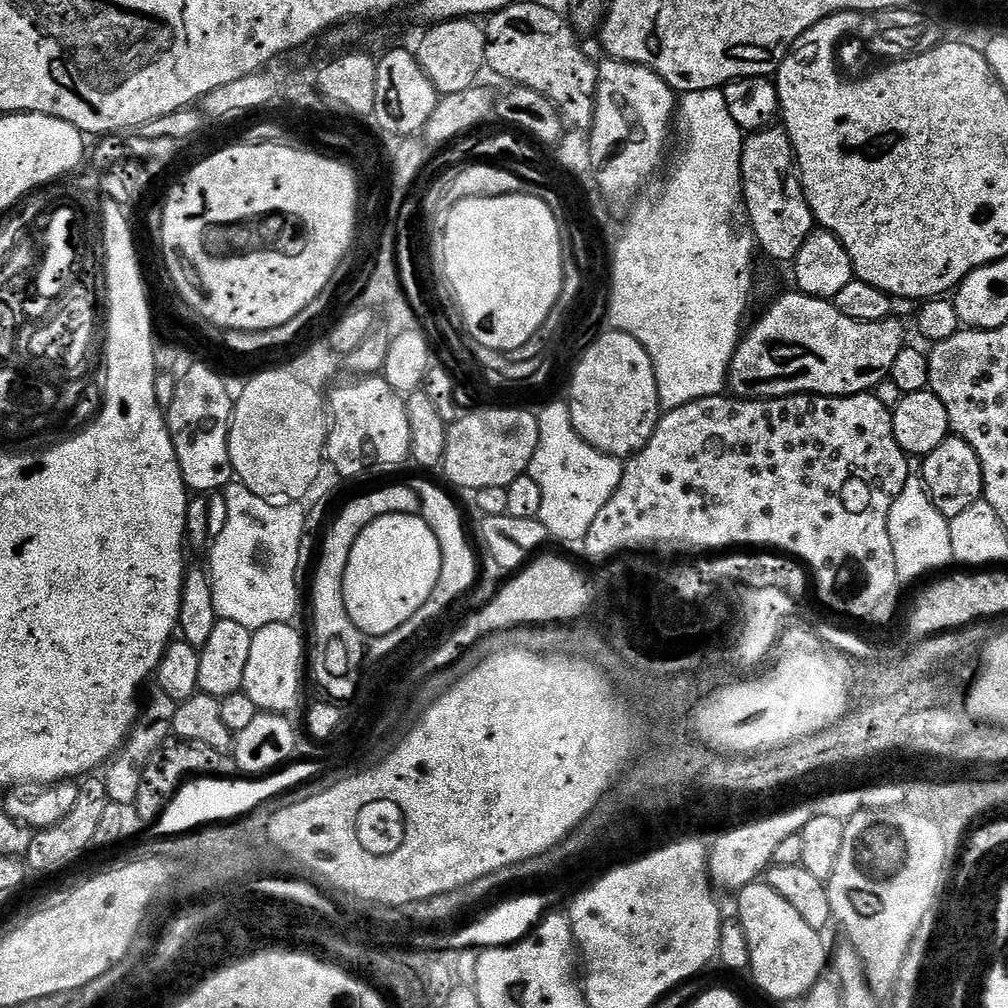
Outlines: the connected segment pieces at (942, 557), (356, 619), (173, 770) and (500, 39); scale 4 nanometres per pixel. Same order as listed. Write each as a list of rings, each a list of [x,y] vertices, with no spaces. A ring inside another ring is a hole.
[[[909,475],[906,486],[902,486],[902,494],[898,494],[895,502],[890,506],[888,529],[890,546],[894,546],[894,566],[898,570],[901,585],[908,586],[920,579],[923,581],[944,570],[939,568],[953,563],[954,546],[950,542],[949,517],[936,509],[919,475]],[[923,576],[928,577],[923,578]]]
[[[392,513],[380,517],[358,534],[350,550],[344,578],[346,610],[354,626],[368,638],[388,635],[409,621],[422,606],[426,606],[426,598],[434,594],[434,586],[438,586],[441,574],[442,550],[438,546],[438,538],[434,538],[434,530],[430,530],[423,516]]]
[[[179,738],[165,740],[163,746],[146,762],[142,786],[138,789],[135,806],[141,821],[155,822],[176,797],[176,791],[193,778],[228,778],[233,775],[234,761],[227,752],[219,752],[203,742],[190,742]]]
[[[521,2],[487,17],[486,64],[504,80],[545,96],[569,129],[591,129],[596,109],[597,65],[580,49],[577,33],[563,15],[544,4]]]

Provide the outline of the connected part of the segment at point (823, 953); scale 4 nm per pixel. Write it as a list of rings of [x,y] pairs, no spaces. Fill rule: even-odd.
[[[757,882],[755,884],[748,884],[745,888],[739,889],[738,895],[740,896],[736,900],[736,908],[740,911],[738,916],[738,922],[744,927],[744,933],[746,934],[746,942],[748,943],[748,949],[750,950],[750,958],[748,959],[747,967],[752,968],[752,980],[769,996],[772,1000],[796,1000],[808,995],[808,991],[825,975],[824,967],[829,967],[830,964],[830,952],[824,949],[824,940],[817,929],[810,927],[802,917],[798,915],[798,910],[794,910],[794,906],[790,906],[790,902],[786,902],[786,898],[782,898],[782,894],[778,894],[778,890],[774,890],[768,885],[767,882]]]

